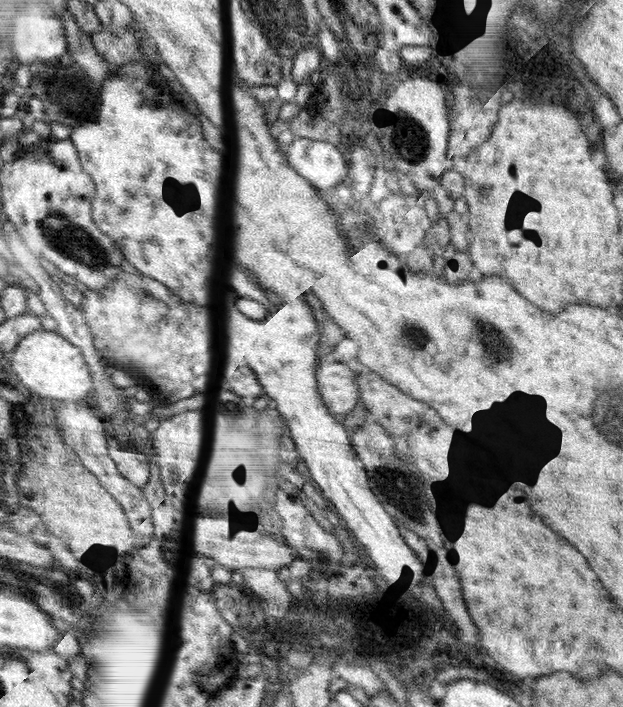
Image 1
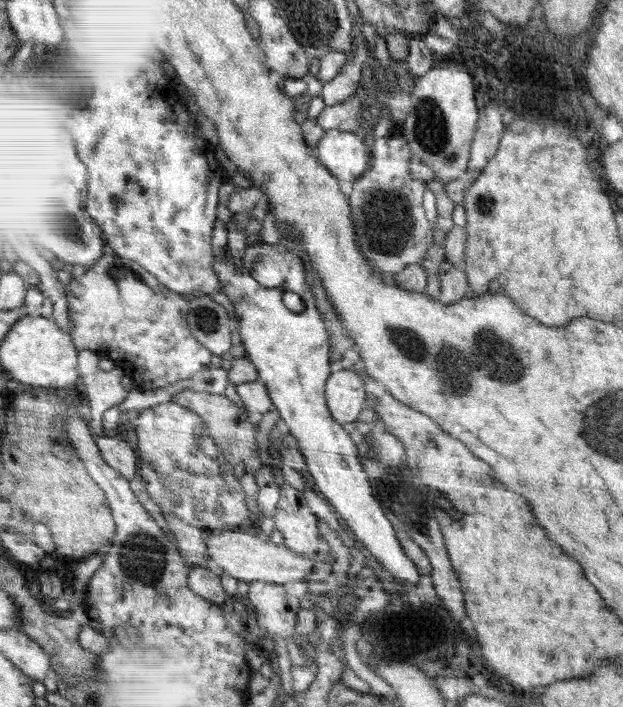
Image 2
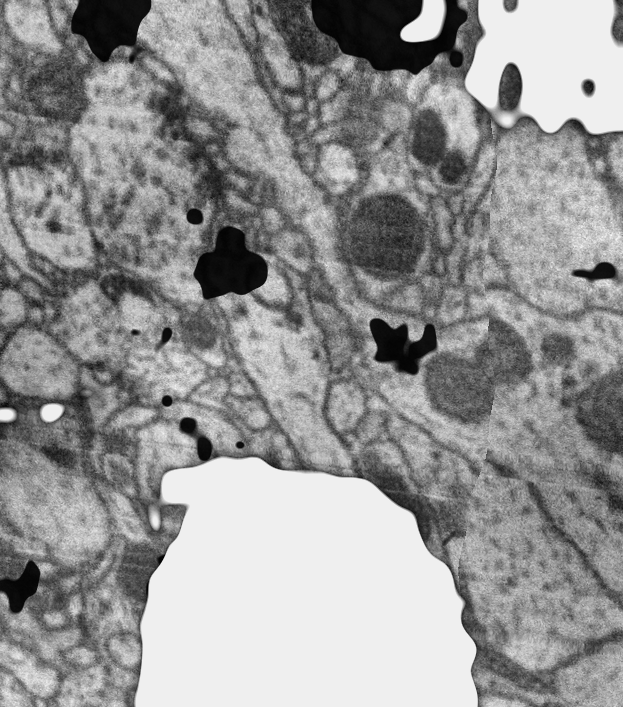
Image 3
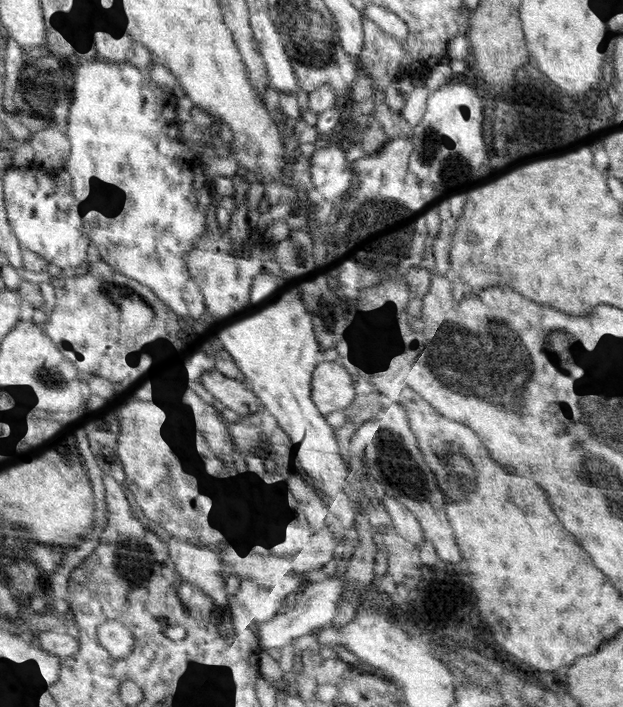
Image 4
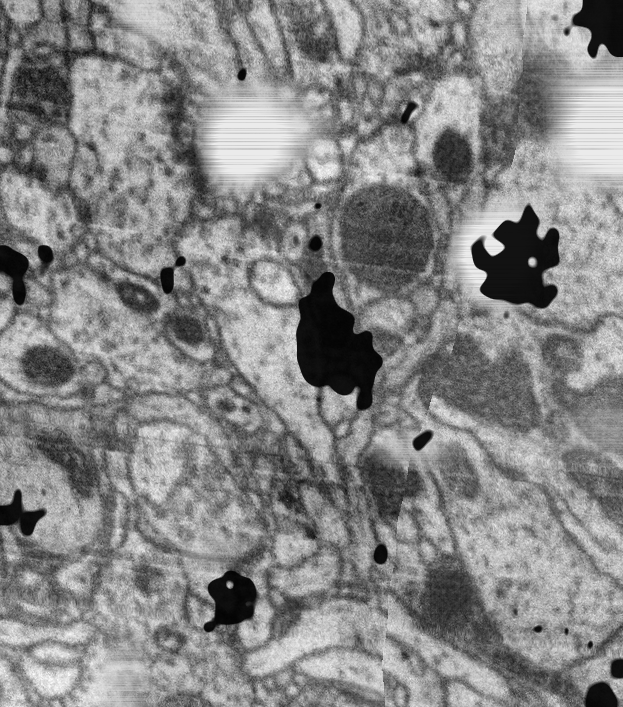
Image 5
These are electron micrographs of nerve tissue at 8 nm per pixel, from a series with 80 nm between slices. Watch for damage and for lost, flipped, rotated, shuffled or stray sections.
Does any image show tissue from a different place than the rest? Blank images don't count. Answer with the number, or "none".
none

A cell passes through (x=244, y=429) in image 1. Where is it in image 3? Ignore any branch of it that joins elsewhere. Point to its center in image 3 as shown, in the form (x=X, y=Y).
(x=230, y=447)

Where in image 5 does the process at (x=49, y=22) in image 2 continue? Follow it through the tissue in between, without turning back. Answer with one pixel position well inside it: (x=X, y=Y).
(x=22, y=2)

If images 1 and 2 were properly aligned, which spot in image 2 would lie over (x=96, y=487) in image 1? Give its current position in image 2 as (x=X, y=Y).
(x=78, y=474)

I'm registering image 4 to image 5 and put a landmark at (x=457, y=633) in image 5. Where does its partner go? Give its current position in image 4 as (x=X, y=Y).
(x=459, y=629)

